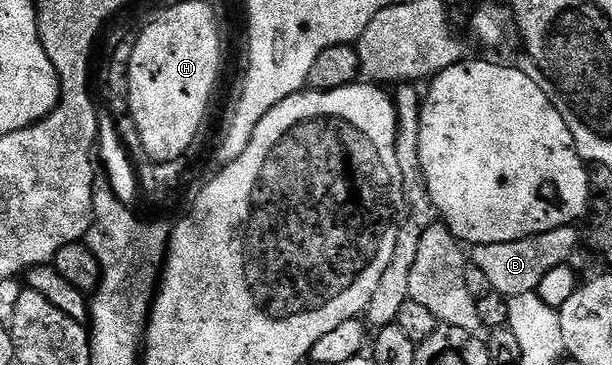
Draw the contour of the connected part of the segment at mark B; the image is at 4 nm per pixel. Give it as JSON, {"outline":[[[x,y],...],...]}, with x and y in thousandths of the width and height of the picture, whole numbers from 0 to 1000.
{"outline":[[[923,616],[908,622],[902,633],[889,633],[882,644],[843,655],[837,666],[797,666],[773,674],[773,734],[791,742],[802,795],[819,803],[828,819],[874,800],[879,778],[889,764],[889,753],[895,753],[895,742],[908,742],[908,732],[926,723],[933,712],[930,704],[943,688],[944,638],[941,630],[938,616]]]}

